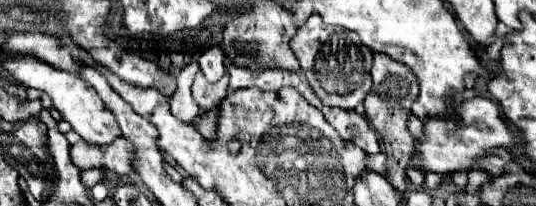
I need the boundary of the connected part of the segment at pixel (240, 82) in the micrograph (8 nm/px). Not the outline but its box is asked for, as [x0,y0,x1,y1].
[230,66,252,88]

